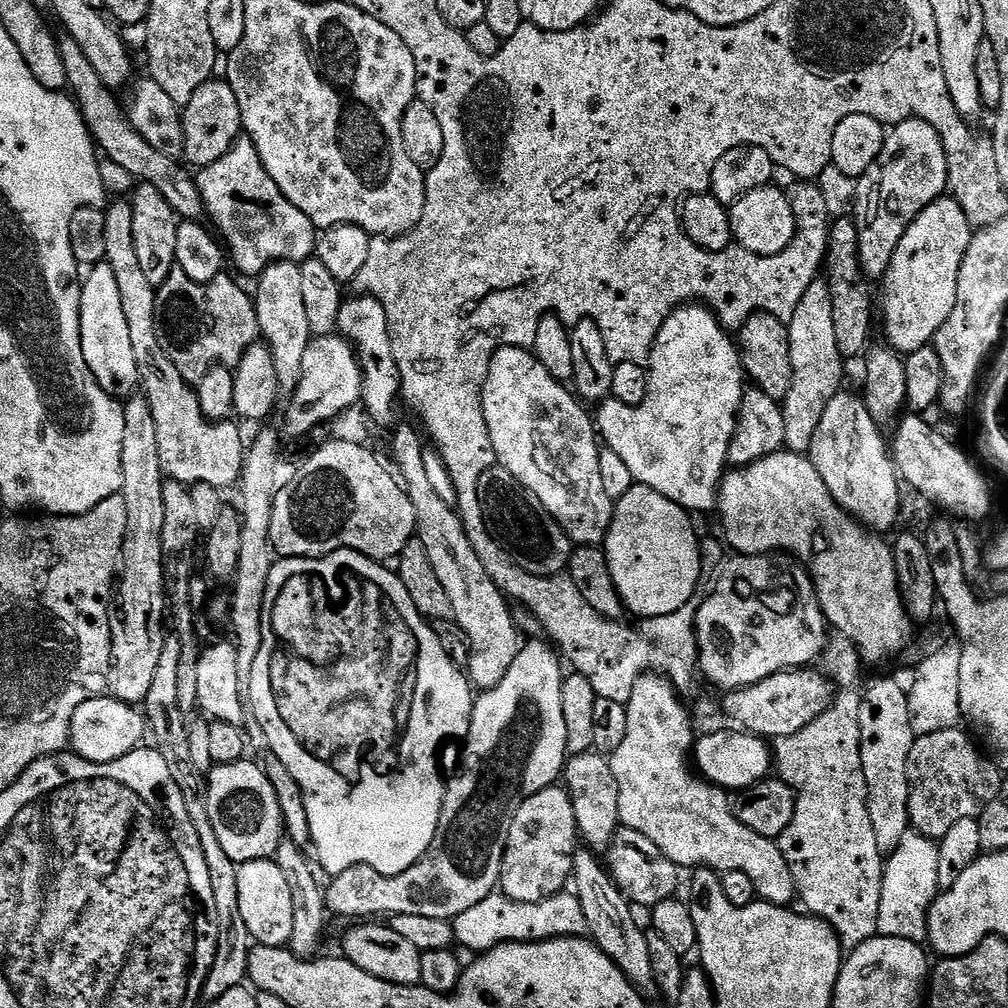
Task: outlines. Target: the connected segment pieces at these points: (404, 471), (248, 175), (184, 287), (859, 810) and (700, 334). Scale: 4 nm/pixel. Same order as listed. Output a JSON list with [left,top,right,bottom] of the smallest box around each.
[[392,424,518,690],[198,140,318,278],[156,267,260,386],[774,691,886,950],[594,302,746,514]]

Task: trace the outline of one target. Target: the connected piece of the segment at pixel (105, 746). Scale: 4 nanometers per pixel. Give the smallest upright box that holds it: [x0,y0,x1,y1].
[66,694,146,764]

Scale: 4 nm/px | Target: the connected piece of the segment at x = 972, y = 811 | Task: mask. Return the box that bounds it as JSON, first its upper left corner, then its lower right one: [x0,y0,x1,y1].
[908,727,1002,842]

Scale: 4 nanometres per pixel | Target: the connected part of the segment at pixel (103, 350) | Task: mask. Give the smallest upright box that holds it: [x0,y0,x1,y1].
[80,262,140,398]

